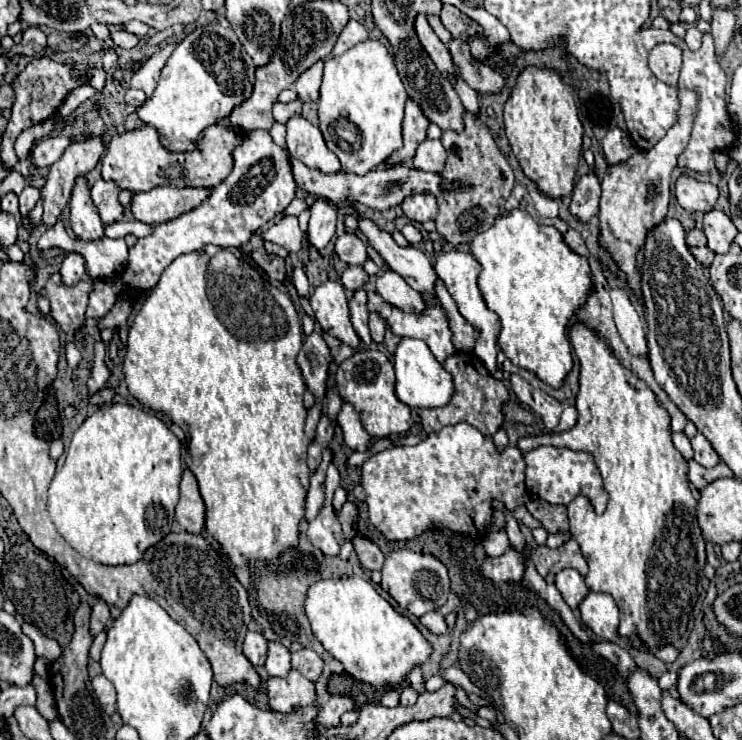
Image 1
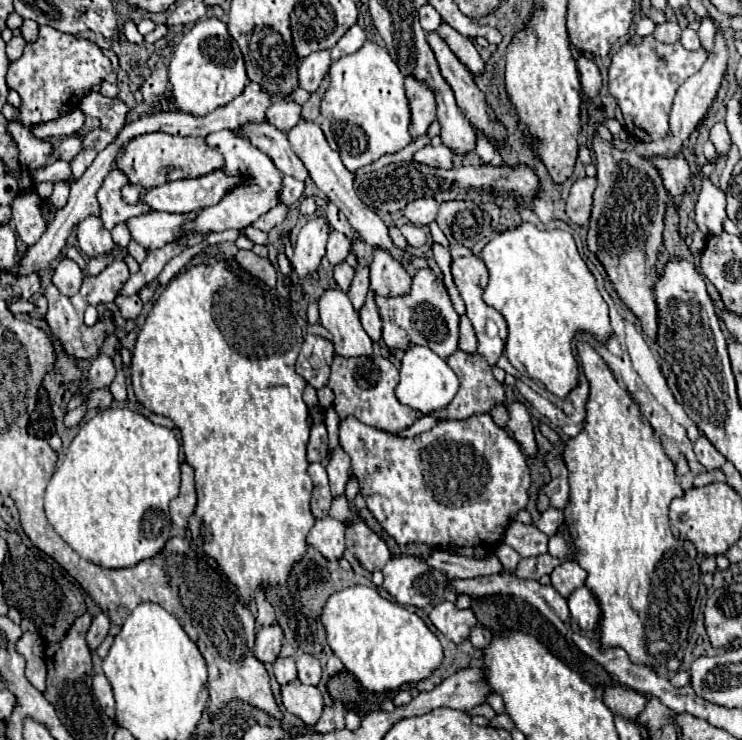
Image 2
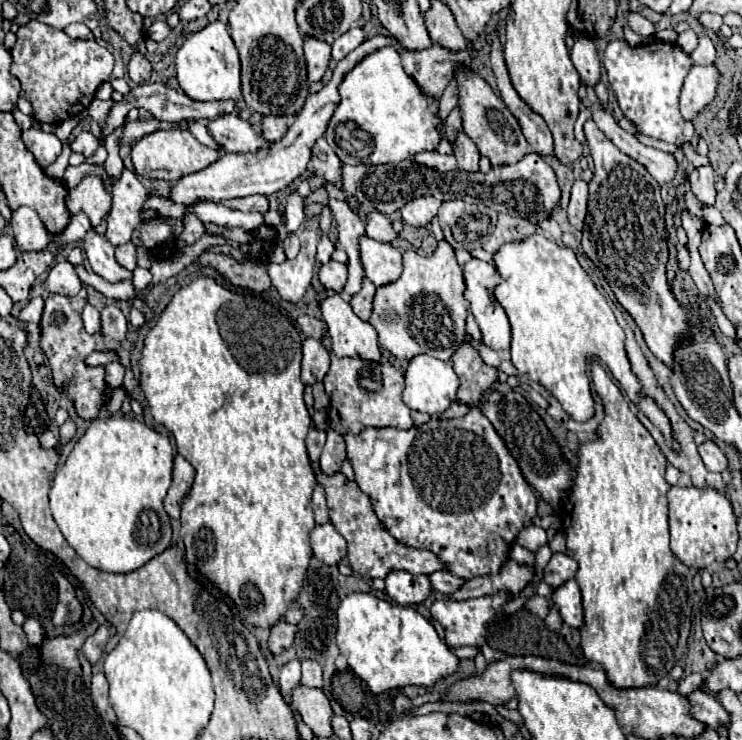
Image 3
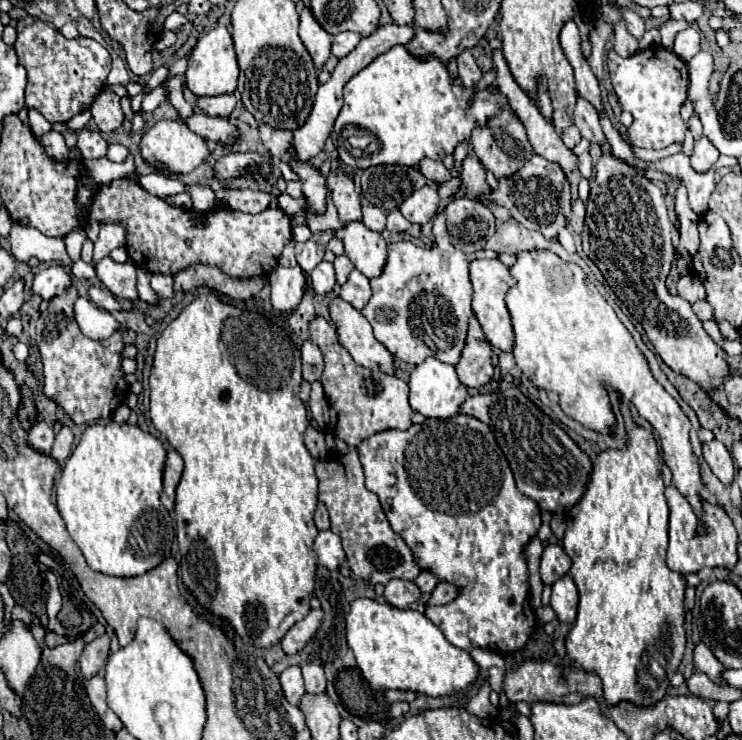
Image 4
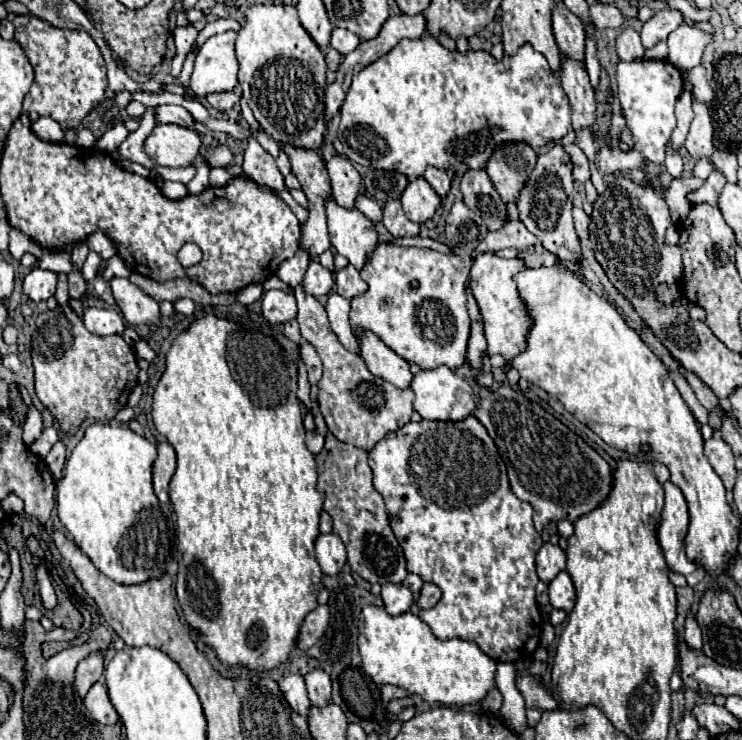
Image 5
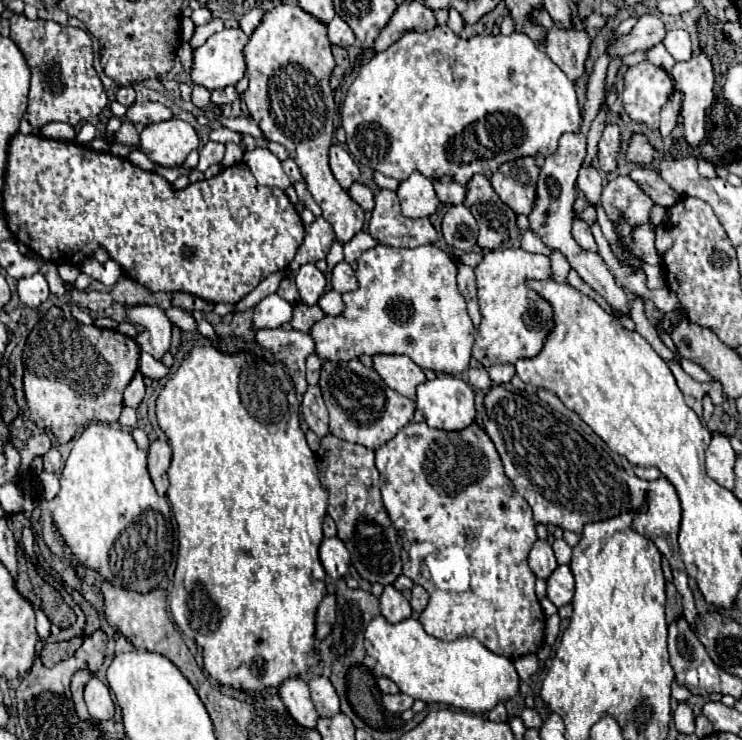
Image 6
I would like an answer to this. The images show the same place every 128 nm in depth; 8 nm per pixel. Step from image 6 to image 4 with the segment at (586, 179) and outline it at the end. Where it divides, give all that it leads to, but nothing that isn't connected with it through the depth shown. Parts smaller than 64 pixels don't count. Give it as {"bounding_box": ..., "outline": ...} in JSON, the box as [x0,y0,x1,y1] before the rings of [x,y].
{"bounding_box":[494,50,578,172],"outline":[[[494,50],[494,66],[496,66],[496,72],[498,72],[498,78],[496,78],[496,80],[498,80],[498,84],[500,84],[500,90],[502,90],[502,94],[508,98],[510,106],[512,106],[512,108],[518,112],[518,116],[524,120],[524,126],[526,126],[526,132],[528,132],[528,140],[530,140],[534,152],[540,154],[540,156],[544,156],[546,160],[558,162],[564,172],[576,170],[576,168],[578,168],[578,156],[576,156],[574,152],[570,152],[570,148],[564,146],[564,142],[562,142],[560,136],[556,134],[554,126],[548,124],[548,122],[540,116],[540,112],[534,108],[534,104],[530,102],[530,98],[526,96],[526,92],[516,84],[516,80],[512,78],[512,74],[510,74],[510,70],[508,70],[508,64],[506,64],[504,56],[500,54],[500,50]]]}

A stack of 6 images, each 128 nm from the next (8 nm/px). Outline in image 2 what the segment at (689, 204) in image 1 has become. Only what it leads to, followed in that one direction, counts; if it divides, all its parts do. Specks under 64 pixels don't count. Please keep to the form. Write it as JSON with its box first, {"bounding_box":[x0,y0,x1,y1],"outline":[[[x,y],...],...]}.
{"bounding_box":[648,154,692,196],"outline":[[[658,154],[658,156],[652,156],[648,160],[660,172],[662,184],[668,190],[668,194],[678,196],[678,194],[684,194],[686,190],[690,190],[690,186],[692,186],[690,168],[688,168],[688,164],[686,164],[682,154],[676,154],[672,158]]]}

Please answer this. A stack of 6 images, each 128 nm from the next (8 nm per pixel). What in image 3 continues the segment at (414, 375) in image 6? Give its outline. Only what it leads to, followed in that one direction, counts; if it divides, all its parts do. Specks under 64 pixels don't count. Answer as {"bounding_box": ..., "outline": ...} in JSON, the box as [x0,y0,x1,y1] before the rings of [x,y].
{"bounding_box":[322,294,380,362],"outline":[[[332,294],[322,302],[322,316],[328,324],[328,334],[332,338],[332,352],[336,356],[352,356],[368,362],[380,362],[380,346],[376,330],[370,322],[360,320],[346,296]]]}

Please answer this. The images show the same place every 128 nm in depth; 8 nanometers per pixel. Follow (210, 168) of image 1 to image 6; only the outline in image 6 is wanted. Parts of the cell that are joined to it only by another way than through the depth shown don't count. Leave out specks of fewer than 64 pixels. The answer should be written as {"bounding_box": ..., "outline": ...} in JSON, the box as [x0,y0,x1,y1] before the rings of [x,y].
{"bounding_box":[140,120,196,166],"outline":[[[184,120],[156,122],[140,132],[140,150],[160,166],[178,166],[196,148],[196,130]]]}

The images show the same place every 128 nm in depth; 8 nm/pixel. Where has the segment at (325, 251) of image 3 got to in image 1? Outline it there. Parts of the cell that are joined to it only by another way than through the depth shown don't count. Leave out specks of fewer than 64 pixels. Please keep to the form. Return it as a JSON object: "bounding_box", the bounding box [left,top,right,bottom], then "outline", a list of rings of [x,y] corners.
{"bounding_box":[334,233,368,264],"outline":[[[345,233],[336,238],[334,244],[334,252],[336,256],[346,262],[346,264],[362,264],[368,256],[366,256],[366,248],[364,242],[353,233]]]}

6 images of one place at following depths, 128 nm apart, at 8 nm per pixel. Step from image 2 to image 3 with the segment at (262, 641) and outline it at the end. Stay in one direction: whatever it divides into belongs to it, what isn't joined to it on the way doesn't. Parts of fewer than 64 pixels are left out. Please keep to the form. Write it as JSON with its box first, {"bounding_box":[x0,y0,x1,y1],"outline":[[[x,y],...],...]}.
{"bounding_box":[268,622,298,656],"outline":[[[280,622],[280,624],[272,626],[270,628],[270,642],[268,642],[270,652],[276,656],[276,654],[282,654],[286,648],[290,648],[294,644],[296,632],[298,632],[298,626],[296,624]]]}

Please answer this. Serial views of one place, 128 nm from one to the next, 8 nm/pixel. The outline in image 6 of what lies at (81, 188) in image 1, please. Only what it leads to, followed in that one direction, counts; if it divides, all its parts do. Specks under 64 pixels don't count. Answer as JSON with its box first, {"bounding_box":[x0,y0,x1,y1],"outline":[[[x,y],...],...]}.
{"bounding_box":[126,306,172,360],"outline":[[[130,306],[126,312],[130,320],[144,324],[144,332],[136,336],[138,346],[144,352],[150,352],[156,360],[162,360],[162,356],[170,350],[172,340],[172,324],[164,310],[156,306]]]}

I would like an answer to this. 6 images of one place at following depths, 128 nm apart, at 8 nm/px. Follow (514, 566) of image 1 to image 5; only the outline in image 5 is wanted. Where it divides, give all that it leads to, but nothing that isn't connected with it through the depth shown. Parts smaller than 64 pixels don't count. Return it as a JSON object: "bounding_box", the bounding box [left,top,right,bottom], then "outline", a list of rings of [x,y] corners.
{"bounding_box":[316,432,406,584],"outline":[[[330,432],[326,444],[316,456],[318,462],[318,490],[326,494],[324,510],[334,522],[334,534],[340,536],[348,550],[348,564],[370,584],[398,584],[406,578],[404,552],[390,528],[382,496],[372,486],[372,470],[368,466],[368,452],[336,440]]]}

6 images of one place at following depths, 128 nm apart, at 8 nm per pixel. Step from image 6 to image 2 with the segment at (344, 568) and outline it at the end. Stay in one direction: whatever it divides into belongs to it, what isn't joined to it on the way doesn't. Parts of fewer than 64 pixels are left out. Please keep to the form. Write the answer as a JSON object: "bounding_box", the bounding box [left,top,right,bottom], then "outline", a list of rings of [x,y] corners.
{"bounding_box":[306,518,346,560],"outline":[[[334,518],[316,520],[306,536],[306,542],[316,548],[326,560],[340,560],[344,554],[344,530],[346,526]]]}

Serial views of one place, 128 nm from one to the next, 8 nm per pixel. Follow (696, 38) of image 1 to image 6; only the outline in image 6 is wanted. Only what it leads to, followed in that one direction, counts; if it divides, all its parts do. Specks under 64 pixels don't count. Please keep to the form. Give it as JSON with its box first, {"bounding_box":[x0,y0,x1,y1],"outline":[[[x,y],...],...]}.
{"bounding_box":[662,30,692,62],"outline":[[[670,30],[670,32],[666,32],[666,38],[662,42],[664,42],[666,50],[672,54],[672,58],[676,62],[692,58],[692,42],[690,42],[688,32],[684,32],[684,30]]]}

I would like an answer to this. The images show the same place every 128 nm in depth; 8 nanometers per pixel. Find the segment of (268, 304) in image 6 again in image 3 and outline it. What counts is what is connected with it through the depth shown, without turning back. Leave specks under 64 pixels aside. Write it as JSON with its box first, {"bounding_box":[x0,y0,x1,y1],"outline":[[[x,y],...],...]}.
{"bounding_box":[268,230,318,302],"outline":[[[302,230],[300,240],[302,240],[302,248],[296,260],[284,262],[280,266],[268,266],[272,286],[278,290],[280,298],[288,302],[300,302],[314,276],[314,264],[316,264],[314,256],[316,256],[318,234],[310,230]]]}

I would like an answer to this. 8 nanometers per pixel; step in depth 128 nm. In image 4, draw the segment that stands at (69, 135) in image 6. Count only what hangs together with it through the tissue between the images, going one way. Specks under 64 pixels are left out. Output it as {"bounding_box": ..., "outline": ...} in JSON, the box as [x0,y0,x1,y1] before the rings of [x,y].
{"bounding_box":[28,110,52,136],"outline":[[[30,110],[30,112],[28,112],[28,118],[30,118],[30,128],[32,128],[32,132],[34,132],[36,136],[44,136],[46,132],[52,130],[52,124],[50,124],[40,112]]]}

